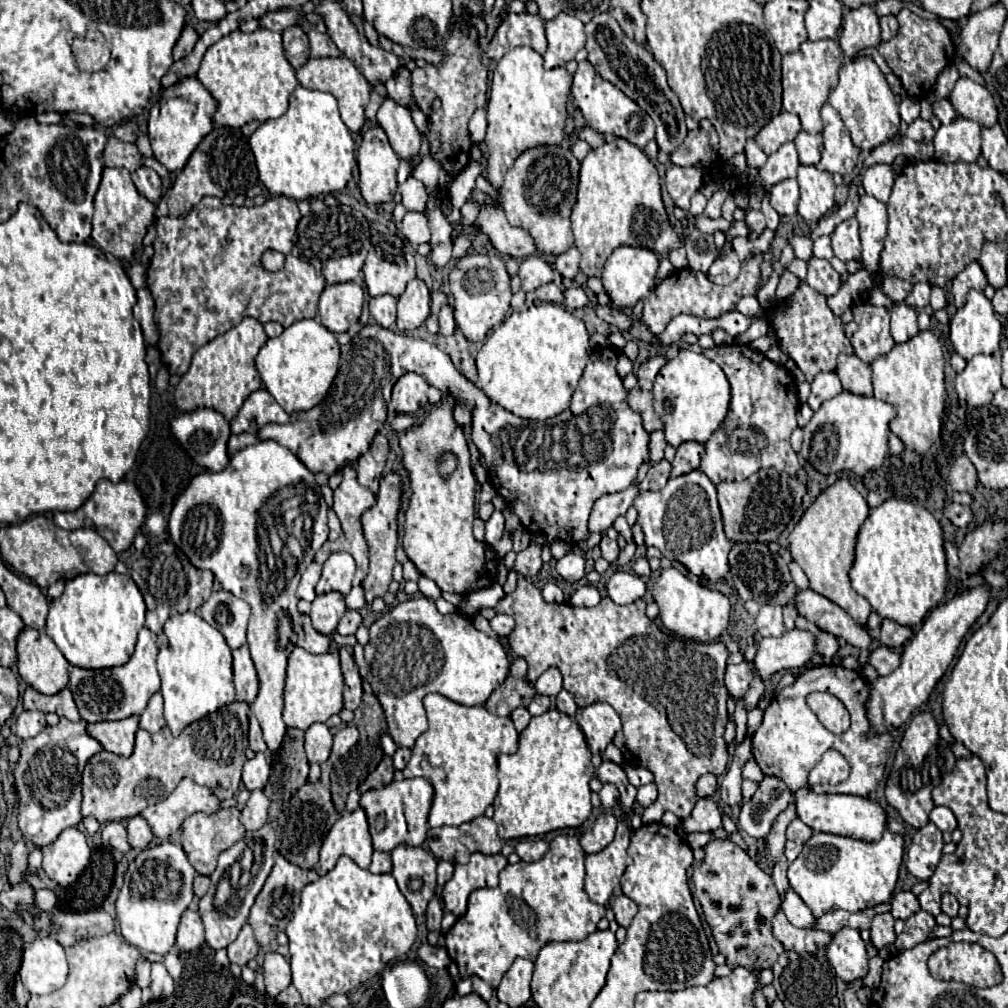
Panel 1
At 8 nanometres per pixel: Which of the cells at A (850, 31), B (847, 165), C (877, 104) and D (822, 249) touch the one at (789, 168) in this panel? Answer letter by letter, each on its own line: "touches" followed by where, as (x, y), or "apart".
A: apart
B: apart
C: apart
D: apart

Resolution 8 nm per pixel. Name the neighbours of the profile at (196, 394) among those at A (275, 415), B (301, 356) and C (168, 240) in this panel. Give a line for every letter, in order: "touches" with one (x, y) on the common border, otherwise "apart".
A: touches (244, 401)
B: touches (255, 365)
C: touches (219, 335)

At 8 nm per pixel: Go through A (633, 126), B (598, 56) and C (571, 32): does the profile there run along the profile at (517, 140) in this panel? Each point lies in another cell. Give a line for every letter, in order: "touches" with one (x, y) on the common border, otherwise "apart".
A: touches (571, 83)
B: apart
C: touches (552, 68)

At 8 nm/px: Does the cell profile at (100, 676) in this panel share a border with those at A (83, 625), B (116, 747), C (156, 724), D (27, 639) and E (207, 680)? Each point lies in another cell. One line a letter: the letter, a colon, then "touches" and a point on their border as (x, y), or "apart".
A: touches (117, 665)
B: touches (113, 720)
C: touches (148, 701)
D: touches (68, 676)
E: touches (157, 670)

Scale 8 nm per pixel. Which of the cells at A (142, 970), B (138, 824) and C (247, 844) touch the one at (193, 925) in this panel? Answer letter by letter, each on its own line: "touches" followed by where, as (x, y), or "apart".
A: apart
B: apart
C: touches (202, 923)

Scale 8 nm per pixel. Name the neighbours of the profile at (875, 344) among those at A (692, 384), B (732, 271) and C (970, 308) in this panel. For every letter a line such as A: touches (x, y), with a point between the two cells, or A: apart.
A: apart
B: apart
C: apart

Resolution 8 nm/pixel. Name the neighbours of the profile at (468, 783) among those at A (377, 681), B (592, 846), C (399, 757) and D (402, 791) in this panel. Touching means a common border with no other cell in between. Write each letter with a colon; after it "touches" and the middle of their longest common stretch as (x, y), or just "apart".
A: touches (444, 697)
B: apart
C: touches (408, 760)
D: touches (433, 794)

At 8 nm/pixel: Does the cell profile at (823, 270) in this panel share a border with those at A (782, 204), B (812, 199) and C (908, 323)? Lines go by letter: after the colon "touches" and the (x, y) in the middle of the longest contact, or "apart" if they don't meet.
A: apart
B: apart
C: apart

